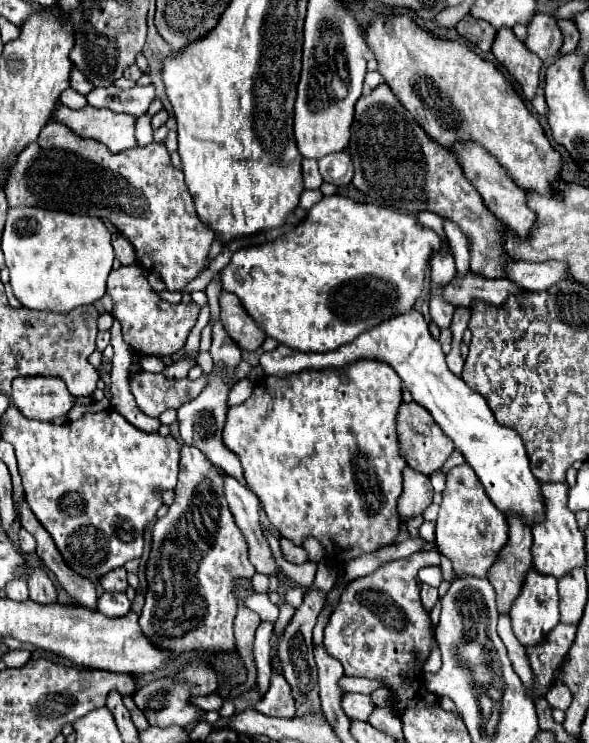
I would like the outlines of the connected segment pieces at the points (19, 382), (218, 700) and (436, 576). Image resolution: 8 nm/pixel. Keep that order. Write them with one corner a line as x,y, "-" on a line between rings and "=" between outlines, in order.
17,377
11,399
29,419
53,421
73,407
73,395
57,377
=
219,693
207,695
207,697
197,697
195,705
201,707
201,709
205,709
205,711
219,711
221,705
223,705
223,697
=
423,567
419,571
419,579
427,585
433,585
433,587
439,587
441,583
441,569
439,567

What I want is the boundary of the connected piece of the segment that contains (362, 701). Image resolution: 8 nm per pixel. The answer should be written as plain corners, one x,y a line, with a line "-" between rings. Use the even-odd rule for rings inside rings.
345,693
343,699
341,699
341,707
343,707
343,711
345,711
347,717
367,721
369,719
369,713
373,713
373,709
375,709
375,703
371,701
369,695

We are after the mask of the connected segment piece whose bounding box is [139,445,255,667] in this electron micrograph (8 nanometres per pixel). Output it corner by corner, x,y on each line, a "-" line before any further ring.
183,445
181,449
181,471
179,483
175,487
175,501
169,507
167,515
153,525
153,549
147,561
147,597
145,607
139,617
143,635
159,649
169,651
171,657
165,661
165,667
175,665
175,661
189,651
203,653
225,653
235,649
233,637
233,619
237,613
237,599
233,595
233,579
251,577
255,573
249,563
245,549
245,537
237,529
233,515
229,513
225,501
225,477
223,469
217,469
207,457
197,449

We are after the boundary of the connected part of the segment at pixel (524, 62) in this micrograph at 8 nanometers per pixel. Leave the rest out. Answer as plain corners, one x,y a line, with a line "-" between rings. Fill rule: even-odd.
511,29
497,31
497,39
493,43
493,55
521,85
525,99
531,101
539,87
539,73
543,61
537,55
529,53
529,49
525,49
525,45
513,35

